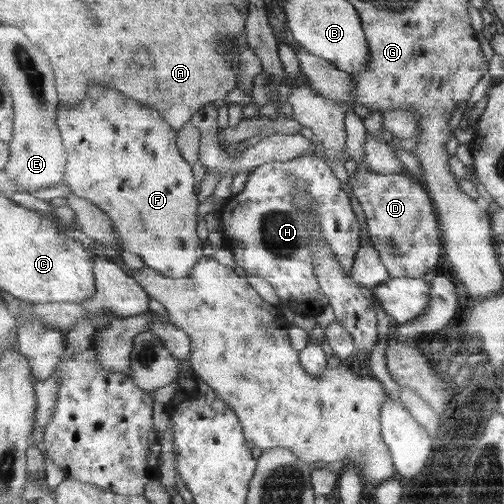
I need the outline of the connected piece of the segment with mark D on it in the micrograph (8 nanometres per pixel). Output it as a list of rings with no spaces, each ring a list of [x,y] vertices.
[[[359,167],[349,176],[348,184],[366,215],[369,238],[393,278],[423,278],[431,268],[439,266],[442,230],[434,202],[421,181],[403,173],[381,174]]]

